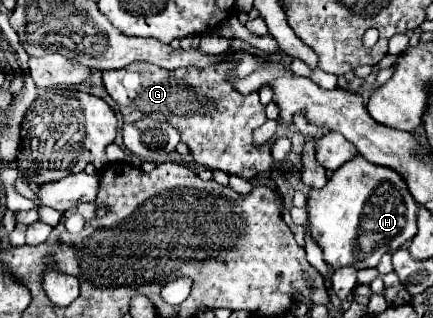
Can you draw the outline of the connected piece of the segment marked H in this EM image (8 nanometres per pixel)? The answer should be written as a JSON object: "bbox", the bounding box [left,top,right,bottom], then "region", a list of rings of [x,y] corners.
{"bbox":[306,155,416,271],"region":[[[360,155],[336,169],[324,189],[314,189],[308,193],[306,211],[312,239],[322,249],[324,261],[332,267],[332,271],[342,267],[354,267],[356,271],[376,267],[384,253],[404,247],[416,235],[416,201],[412,199],[402,177],[388,167],[374,167],[372,163],[366,163]]]}

